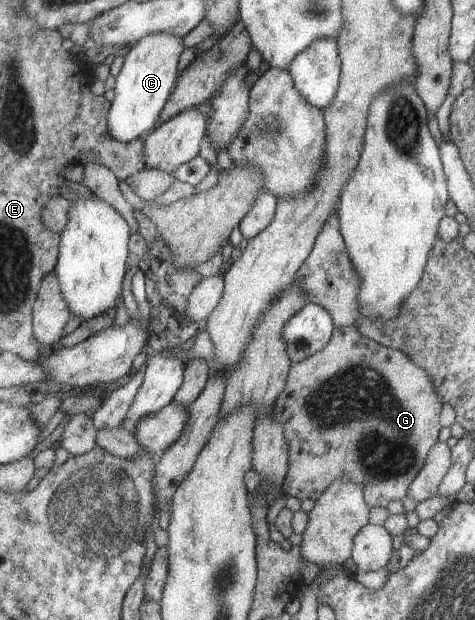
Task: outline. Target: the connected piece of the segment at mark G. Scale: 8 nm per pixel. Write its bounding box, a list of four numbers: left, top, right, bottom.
[273,325,443,508]

